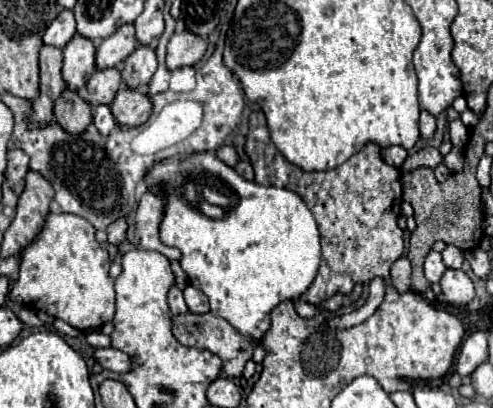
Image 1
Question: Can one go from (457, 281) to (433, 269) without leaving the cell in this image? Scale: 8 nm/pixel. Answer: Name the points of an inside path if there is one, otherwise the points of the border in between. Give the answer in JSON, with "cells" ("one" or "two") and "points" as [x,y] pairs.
{"cells":"two","points":[[438,287],[439,281],[442,279],[442,274],[446,271],[447,267]]}

